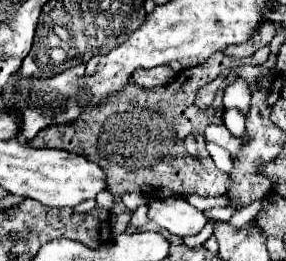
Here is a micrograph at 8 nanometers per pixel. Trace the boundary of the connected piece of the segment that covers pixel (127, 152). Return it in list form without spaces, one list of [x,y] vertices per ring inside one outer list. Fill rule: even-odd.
[[[216,52],[202,66],[178,72],[178,78],[162,88],[138,88],[136,82],[130,82],[122,92],[114,92],[110,100],[102,100],[100,106],[90,104],[90,108],[84,108],[74,124],[44,128],[34,140],[28,140],[28,144],[32,148],[60,148],[94,160],[106,172],[106,182],[114,196],[128,192],[140,192],[146,198],[220,196],[230,188],[230,178],[214,166],[206,150],[204,128],[222,122],[224,106],[216,104],[212,108],[218,110],[200,110],[194,106],[194,98],[198,90],[212,82],[222,70],[238,64],[242,62],[224,52]],[[188,134],[196,134],[198,162],[184,148],[184,136]]]

